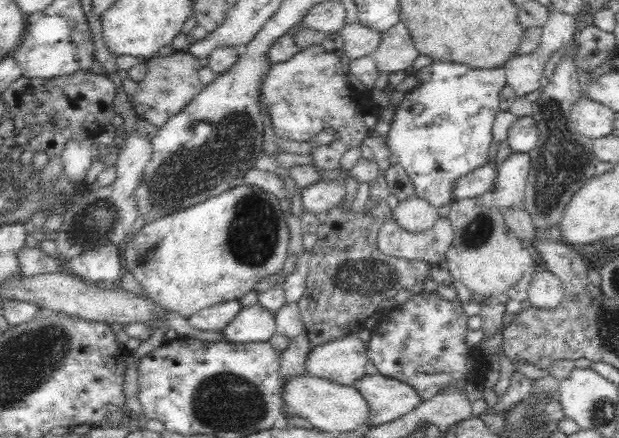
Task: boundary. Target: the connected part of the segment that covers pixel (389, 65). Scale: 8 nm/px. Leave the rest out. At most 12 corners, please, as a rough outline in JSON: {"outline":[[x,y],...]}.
{"outline":[[400,21],[371,57],[380,72],[410,68],[420,55]]}

